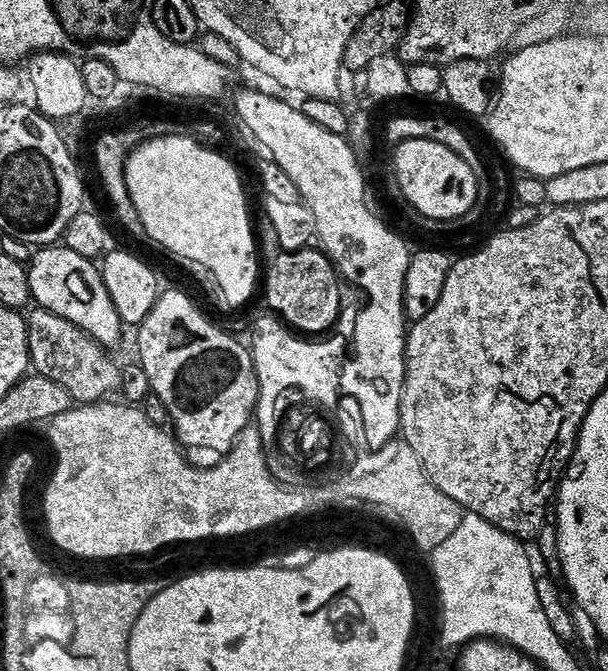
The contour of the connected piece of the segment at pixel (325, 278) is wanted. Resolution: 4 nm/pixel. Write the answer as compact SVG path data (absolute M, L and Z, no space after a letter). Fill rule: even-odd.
M316 246L296 251L280 250L277 253L264 272L267 311L296 334L324 334L335 329L342 311L342 279L335 265L328 259L328 253Z

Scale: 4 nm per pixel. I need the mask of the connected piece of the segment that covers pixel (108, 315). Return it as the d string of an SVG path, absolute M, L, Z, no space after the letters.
M65 246L58 248L41 247L40 264L31 264L36 272L27 269L27 281L31 288L31 299L40 299L35 303L41 309L52 312L58 318L73 323L105 349L112 347L120 340L122 321L110 294L104 285L101 269L91 260L76 254Z

